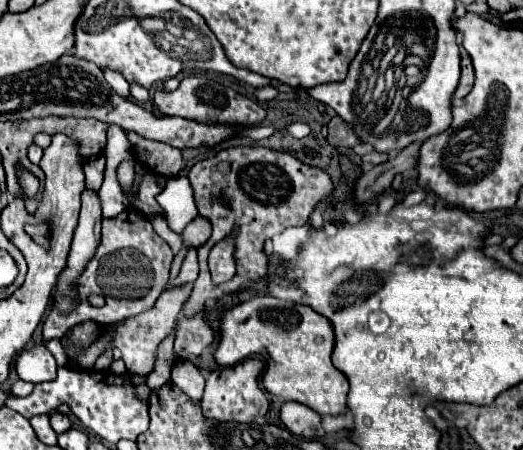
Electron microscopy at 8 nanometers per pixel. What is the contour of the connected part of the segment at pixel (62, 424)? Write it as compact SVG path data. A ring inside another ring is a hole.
M52 412L52 414L50 414L50 424L52 424L52 428L54 428L56 434L62 434L62 432L70 430L70 420L68 420L68 416L66 416L66 414L60 414L60 412Z

